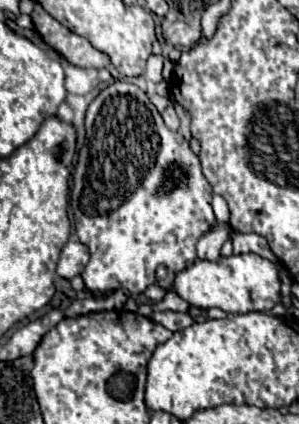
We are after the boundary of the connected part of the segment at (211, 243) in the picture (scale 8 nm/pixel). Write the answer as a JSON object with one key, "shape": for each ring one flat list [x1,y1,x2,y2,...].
{"shape":[[216,223,212,225,200,239,198,239,198,257,200,259,208,259,208,261,216,261,220,257,220,249,222,245,230,239,230,227,226,223]]}

